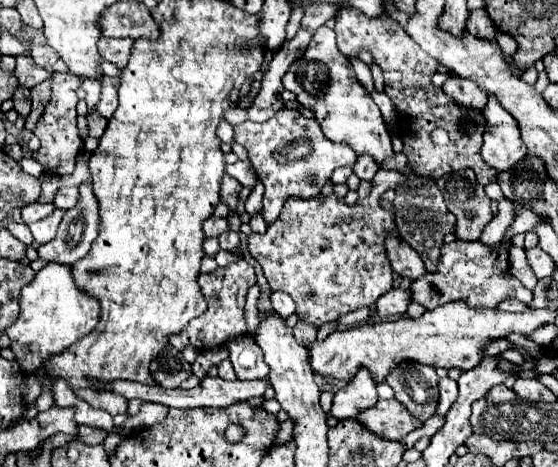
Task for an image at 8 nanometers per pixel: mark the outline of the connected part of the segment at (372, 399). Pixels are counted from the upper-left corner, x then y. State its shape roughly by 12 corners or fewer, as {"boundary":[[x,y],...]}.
{"boundary":[[359,369],[335,393],[331,415],[355,417],[377,403],[375,381]]}

